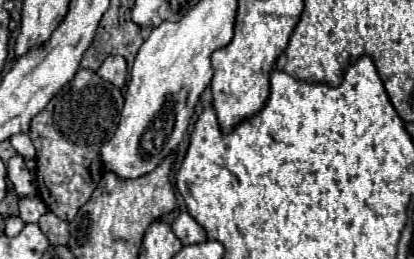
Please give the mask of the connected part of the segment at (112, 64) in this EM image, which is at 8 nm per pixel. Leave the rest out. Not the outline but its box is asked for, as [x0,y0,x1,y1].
[98,55,128,89]

